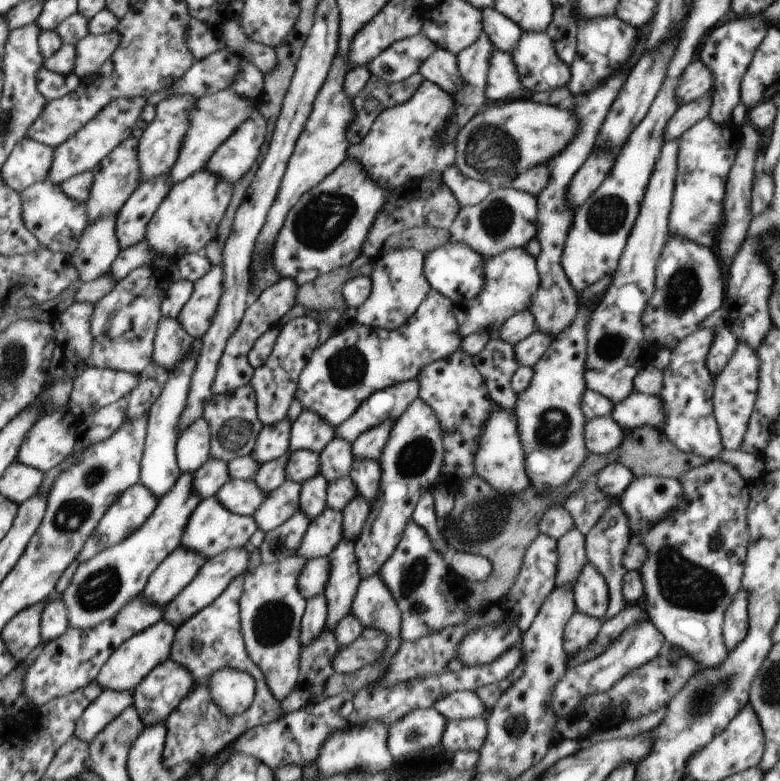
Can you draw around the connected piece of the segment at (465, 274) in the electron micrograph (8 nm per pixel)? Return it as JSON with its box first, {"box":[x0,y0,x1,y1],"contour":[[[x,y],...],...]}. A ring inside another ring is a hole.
{"box":[424,242,485,307],"contour":[[[447,242],[433,250],[425,258],[424,272],[432,289],[452,299],[459,307],[466,301],[475,299],[483,291],[485,283],[484,258],[467,245]]]}

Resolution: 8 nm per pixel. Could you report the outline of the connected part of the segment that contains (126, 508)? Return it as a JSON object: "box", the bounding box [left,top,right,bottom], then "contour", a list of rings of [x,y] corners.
{"box":[78,482,158,562],"contour":[[[141,482],[127,488],[87,540],[78,556],[79,562],[90,560],[104,549],[122,542],[146,522],[158,501],[157,496]]]}

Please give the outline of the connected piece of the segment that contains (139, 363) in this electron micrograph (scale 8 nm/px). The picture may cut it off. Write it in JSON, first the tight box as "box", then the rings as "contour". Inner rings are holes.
{"box":[87,267,172,374],"contour":[[[138,267],[119,280],[115,289],[96,303],[89,334],[96,343],[87,367],[140,374],[152,364],[154,343],[163,318],[162,304],[172,281],[169,268]]]}

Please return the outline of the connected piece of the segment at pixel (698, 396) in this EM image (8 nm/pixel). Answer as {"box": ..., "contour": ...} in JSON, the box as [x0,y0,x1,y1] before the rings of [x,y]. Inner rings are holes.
{"box":[659,328,724,460],"contour":[[[700,328],[683,338],[671,352],[669,365],[663,372],[663,389],[659,394],[666,413],[662,432],[680,450],[698,454],[707,460],[718,458],[724,450],[713,411],[715,377],[706,366],[708,351],[715,339],[715,330]]]}

